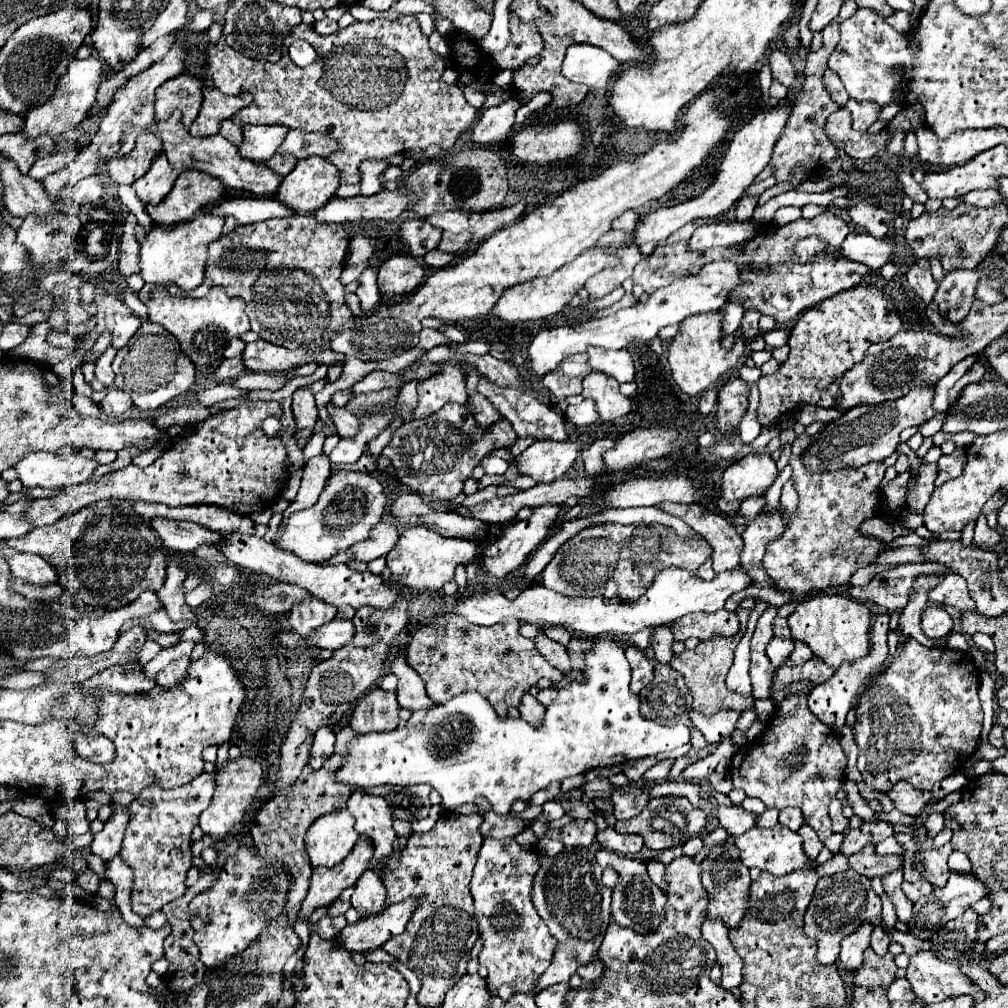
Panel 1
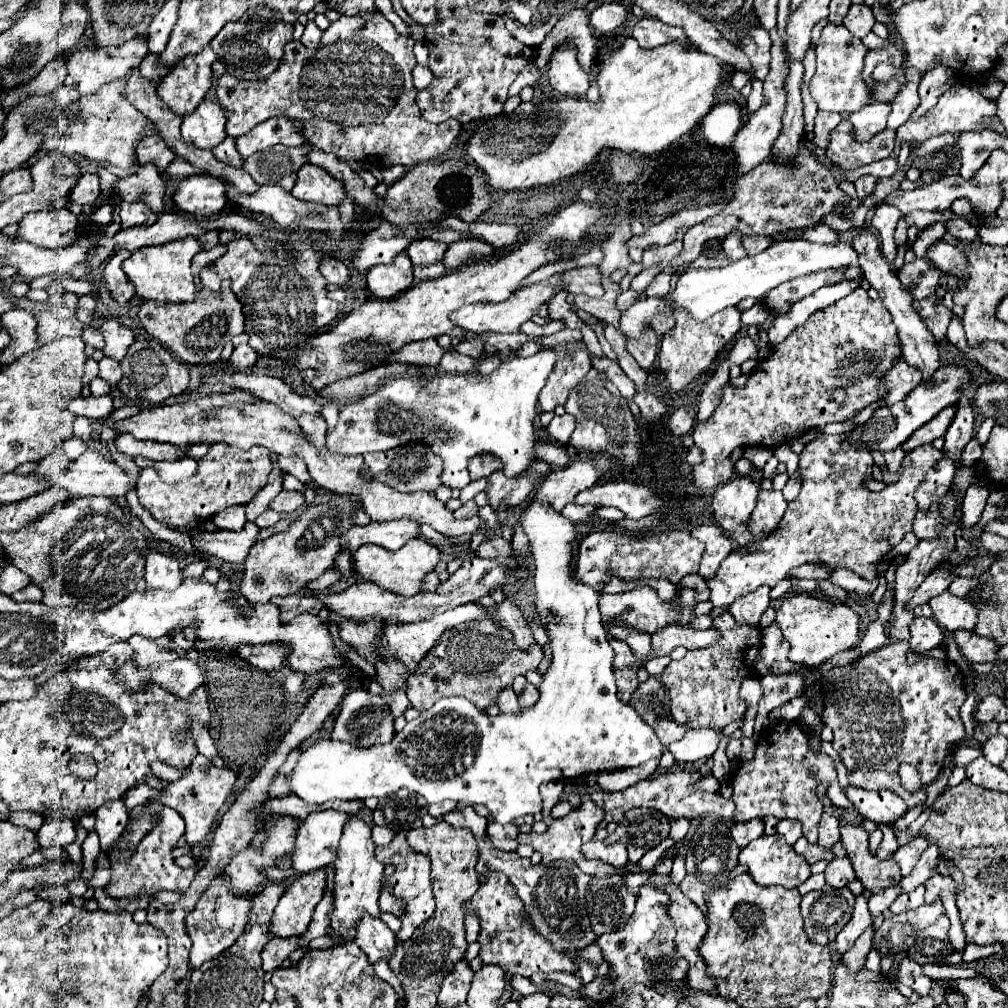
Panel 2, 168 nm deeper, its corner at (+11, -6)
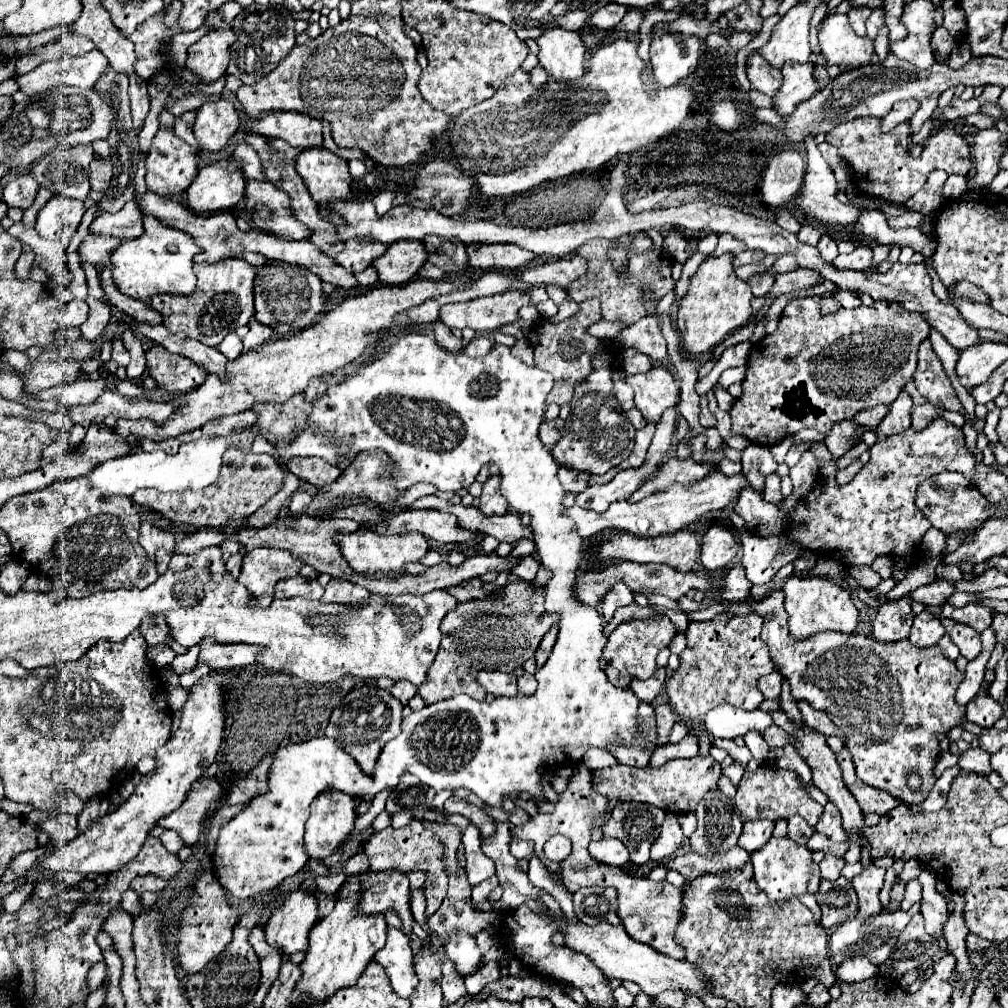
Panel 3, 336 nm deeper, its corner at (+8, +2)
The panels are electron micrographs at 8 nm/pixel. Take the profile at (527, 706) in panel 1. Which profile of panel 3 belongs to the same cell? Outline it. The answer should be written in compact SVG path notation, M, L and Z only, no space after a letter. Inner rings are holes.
M481 670L475 674L475 680L493 696L515 696L517 694L517 676L515 674Z

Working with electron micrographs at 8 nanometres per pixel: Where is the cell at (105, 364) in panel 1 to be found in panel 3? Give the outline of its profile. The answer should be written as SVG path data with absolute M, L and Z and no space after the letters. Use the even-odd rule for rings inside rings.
M121 332L115 334L115 338L113 338L113 354L111 354L111 358L113 358L119 366L127 366L127 364L129 364L129 352L127 352L127 348L125 348L123 342L121 342Z

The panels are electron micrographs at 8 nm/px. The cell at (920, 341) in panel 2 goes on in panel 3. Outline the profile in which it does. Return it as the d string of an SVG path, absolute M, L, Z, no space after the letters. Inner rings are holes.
M923 340L923 344L919 344L919 360L917 360L917 370L913 376L915 388L919 390L921 396L925 396L931 404L949 410L949 412L959 412L965 416L965 422L969 422L977 432L983 432L985 426L985 418L977 418L973 416L971 420L967 418L965 408L961 406L949 378L945 376L941 362L937 358L937 354L931 348L929 340Z

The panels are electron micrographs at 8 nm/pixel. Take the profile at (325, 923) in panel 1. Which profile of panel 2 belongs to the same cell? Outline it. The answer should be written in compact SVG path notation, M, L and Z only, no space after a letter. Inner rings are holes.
M300 936L298 938L272 938L262 952L264 970L266 972L276 970L298 948L298 942L300 942Z

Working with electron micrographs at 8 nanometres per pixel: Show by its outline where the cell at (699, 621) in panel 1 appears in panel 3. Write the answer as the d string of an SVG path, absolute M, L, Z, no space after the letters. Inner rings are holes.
M657 616L655 620L623 622L611 632L611 636L607 640L607 646L601 656L601 668L605 670L609 680L619 688L629 688L631 678L647 680L655 672L657 652L661 648L669 646L669 642L673 640L675 634L677 634L677 626L667 616Z

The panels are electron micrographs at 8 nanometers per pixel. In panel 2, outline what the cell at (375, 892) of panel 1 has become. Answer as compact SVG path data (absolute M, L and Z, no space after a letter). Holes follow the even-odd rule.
M364 914L356 926L356 944L364 950L370 962L380 958L388 960L396 946L396 936L380 918Z

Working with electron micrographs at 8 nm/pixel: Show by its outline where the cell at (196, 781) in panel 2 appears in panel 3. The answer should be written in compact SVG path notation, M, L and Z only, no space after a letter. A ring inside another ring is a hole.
M199 778L187 792L183 804L169 816L161 818L159 826L179 832L185 846L193 846L201 832L201 820L207 818L205 812L209 812L211 806L221 800L221 794L223 788L217 778Z

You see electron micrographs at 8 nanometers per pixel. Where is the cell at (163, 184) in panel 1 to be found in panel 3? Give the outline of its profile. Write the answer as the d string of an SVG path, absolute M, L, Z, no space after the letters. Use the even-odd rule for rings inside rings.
M127 202L125 208L115 214L105 212L97 216L89 230L101 236L115 236L121 242L127 242L143 232L143 214L135 202Z

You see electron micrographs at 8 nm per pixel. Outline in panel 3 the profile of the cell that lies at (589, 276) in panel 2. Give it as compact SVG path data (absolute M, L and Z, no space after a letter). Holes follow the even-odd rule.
M573 256L565 260L561 258L561 260L545 262L539 266L529 266L519 272L519 278L531 286L555 284L567 288L571 282L585 276L585 272L587 272L587 262L581 256Z

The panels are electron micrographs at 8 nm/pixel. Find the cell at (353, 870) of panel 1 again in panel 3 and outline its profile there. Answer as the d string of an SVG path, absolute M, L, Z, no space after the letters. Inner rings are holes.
M303 888L291 892L281 906L273 910L265 926L265 940L269 946L279 948L281 954L295 954L307 950L309 930L317 922L315 896Z

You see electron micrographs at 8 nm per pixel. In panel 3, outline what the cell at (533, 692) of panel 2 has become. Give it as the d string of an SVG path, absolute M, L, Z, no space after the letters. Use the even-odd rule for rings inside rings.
M523 674L523 676L517 680L517 684L519 684L519 692L521 692L521 694L533 694L535 688L537 688L537 680L535 680L535 676L531 676L531 674Z

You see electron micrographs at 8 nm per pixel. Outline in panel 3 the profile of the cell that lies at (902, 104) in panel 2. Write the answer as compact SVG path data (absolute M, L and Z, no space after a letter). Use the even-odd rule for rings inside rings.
M939 26L933 34L933 40L931 40L931 47L936 57L948 57L955 46L955 38L949 36L949 32Z

